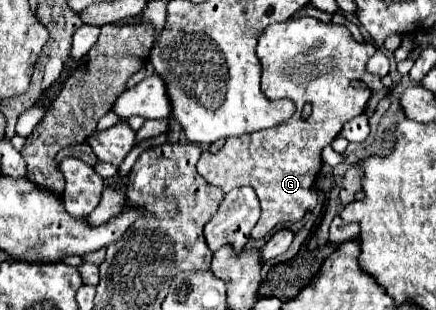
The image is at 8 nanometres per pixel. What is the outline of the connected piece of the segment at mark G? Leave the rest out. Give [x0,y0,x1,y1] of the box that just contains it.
[198,17,382,239]

